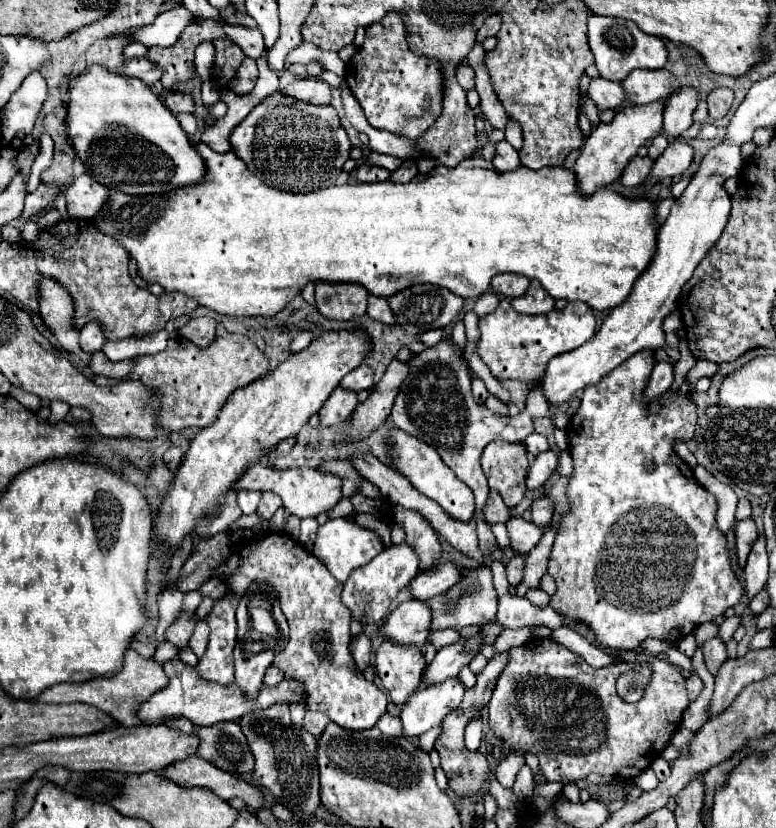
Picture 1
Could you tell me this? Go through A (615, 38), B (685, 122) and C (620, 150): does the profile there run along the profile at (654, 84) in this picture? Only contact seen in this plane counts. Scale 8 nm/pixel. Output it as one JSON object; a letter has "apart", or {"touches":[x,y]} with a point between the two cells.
{"A":{"touches":[643,69]},"B":{"touches":[674,91]},"C":{"touches":[648,103]}}

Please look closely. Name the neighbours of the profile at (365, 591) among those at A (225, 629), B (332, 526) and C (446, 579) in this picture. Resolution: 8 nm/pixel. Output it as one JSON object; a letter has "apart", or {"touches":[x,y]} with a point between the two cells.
{"A":{"touches":[343,602]},"B":{"touches":[364,565]},"C":{"touches":[412,578]}}

